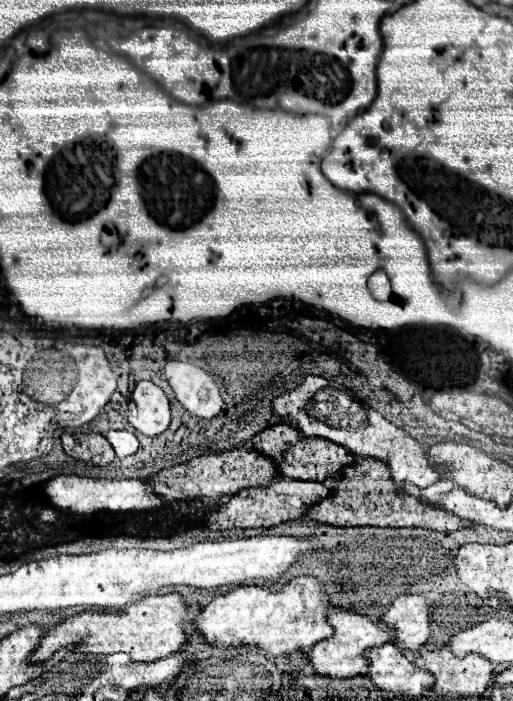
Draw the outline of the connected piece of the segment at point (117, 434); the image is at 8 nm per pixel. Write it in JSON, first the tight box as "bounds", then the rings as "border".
{"bounds":[106,430,138,458],"border":[[[110,430],[106,434],[106,440],[110,442],[118,458],[132,456],[138,450],[138,438],[130,430]]]}

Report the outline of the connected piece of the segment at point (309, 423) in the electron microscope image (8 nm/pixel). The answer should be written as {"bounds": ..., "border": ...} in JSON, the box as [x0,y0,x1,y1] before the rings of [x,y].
{"bounds":[272,376,448,488],"border":[[[306,376],[296,390],[278,396],[272,404],[274,412],[282,416],[284,422],[298,428],[304,436],[328,438],[330,442],[348,448],[356,456],[388,462],[394,482],[410,482],[418,488],[426,488],[448,476],[446,470],[428,462],[428,450],[418,440],[414,440],[406,430],[388,422],[380,412],[362,406],[362,402],[348,394],[348,390],[338,382],[322,376]]]}

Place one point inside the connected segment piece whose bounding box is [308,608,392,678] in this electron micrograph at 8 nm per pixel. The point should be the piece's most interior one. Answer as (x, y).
(342, 655)

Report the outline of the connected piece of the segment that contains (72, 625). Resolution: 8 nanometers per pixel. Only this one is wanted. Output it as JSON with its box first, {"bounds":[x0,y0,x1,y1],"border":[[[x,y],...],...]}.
{"bounds":[28,594,186,664],"border":[[[178,594],[146,596],[118,610],[80,612],[72,618],[66,618],[58,626],[50,628],[28,660],[32,664],[42,664],[50,660],[56,650],[68,646],[74,652],[84,652],[94,656],[126,652],[134,662],[154,662],[178,652],[180,646],[186,644],[186,634],[182,630],[184,618],[186,618],[186,604]]]}

